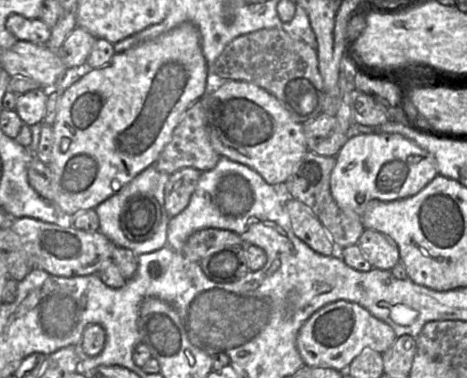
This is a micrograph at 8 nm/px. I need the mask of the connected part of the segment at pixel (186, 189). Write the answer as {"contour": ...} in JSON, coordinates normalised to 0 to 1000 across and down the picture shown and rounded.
{"contour":[[[392,444],[364,463],[351,505],[351,545],[362,574],[400,548],[428,463],[418,444]]]}

